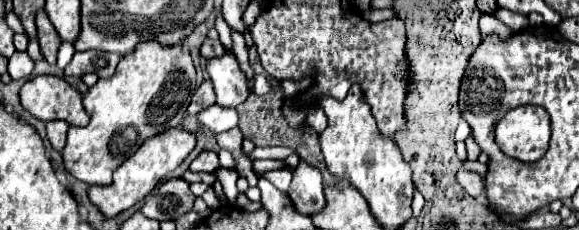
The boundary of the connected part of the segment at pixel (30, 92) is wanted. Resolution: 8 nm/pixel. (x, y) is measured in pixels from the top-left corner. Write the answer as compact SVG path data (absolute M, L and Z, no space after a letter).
M37 76L33 80L27 80L21 88L21 104L35 118L45 120L45 122L53 120L53 122L47 122L47 138L49 138L51 146L59 152L65 146L65 136L67 136L69 124L71 126L87 126L87 122L89 122L89 116L81 104L81 92L57 76Z

